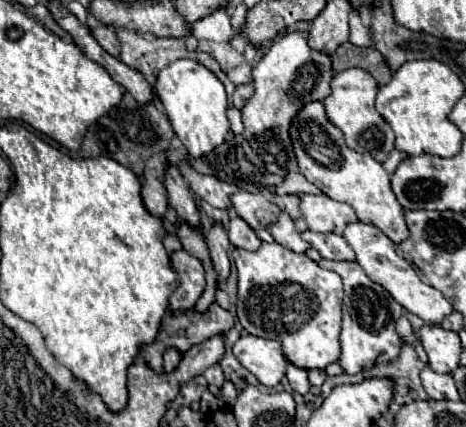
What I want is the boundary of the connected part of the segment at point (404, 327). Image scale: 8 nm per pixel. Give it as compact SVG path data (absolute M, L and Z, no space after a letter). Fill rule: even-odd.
M402 316L402 318L396 322L396 330L398 330L398 334L402 336L402 340L404 340L404 342L408 342L408 344L412 344L412 346L416 348L416 352L418 352L420 360L422 360L424 364L427 364L427 354L419 340L414 338L414 334L412 334L412 328L410 328L410 322L408 322L408 318L406 318L406 316Z

